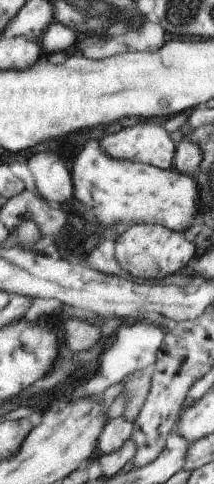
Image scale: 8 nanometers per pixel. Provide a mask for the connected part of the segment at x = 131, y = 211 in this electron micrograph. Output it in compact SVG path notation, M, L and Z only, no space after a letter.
M88 139L86 145L80 151L80 154L77 157L73 157L70 160L70 169L72 175L72 183L74 185L74 197L86 207L86 209L90 209L90 211L94 211L94 217L96 217L96 221L98 221L98 227L100 229L113 228L114 225L161 225L162 227L166 227L173 232L184 232L186 229L192 227L192 221L198 215L198 183L195 176L188 177L188 175L182 175L180 171L177 171L175 168L170 169L160 169L159 167L153 166L152 164L145 164L140 162L133 161L120 161L120 159L112 159L110 155L106 155L100 151L99 141L98 139Z

